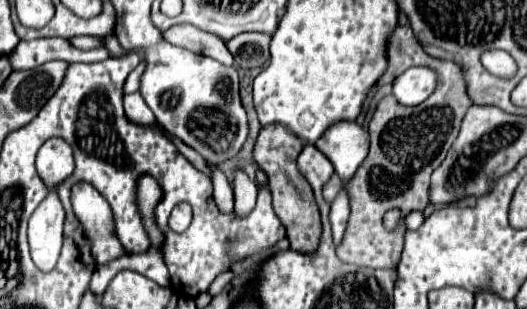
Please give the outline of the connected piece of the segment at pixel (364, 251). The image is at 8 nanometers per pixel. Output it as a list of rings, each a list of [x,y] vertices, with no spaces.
[[[409,25],[405,27],[397,27],[387,41],[387,61],[389,67],[391,65],[425,65],[429,69],[433,69],[437,73],[437,87],[435,91],[429,95],[427,101],[423,101],[417,107],[403,107],[395,101],[394,96],[387,96],[379,103],[377,109],[369,121],[369,137],[371,137],[371,149],[367,159],[359,165],[357,173],[349,179],[349,181],[341,181],[337,173],[333,173],[333,177],[323,185],[323,197],[325,201],[333,201],[337,197],[337,193],[341,189],[347,191],[349,195],[349,207],[351,207],[351,215],[349,215],[349,227],[345,231],[343,243],[337,247],[337,255],[341,261],[345,263],[353,263],[359,267],[371,267],[371,269],[393,269],[399,263],[401,257],[401,249],[403,249],[403,241],[401,241],[401,233],[405,233],[405,223],[401,219],[401,225],[397,225],[397,229],[387,231],[383,227],[383,217],[389,209],[401,209],[401,213],[411,213],[417,209],[425,209],[427,201],[429,201],[429,179],[431,173],[441,165],[441,161],[445,159],[449,147],[453,145],[457,133],[459,133],[459,125],[463,115],[467,113],[467,109],[471,107],[471,99],[467,97],[465,91],[465,79],[463,79],[463,71],[459,65],[451,63],[451,61],[441,61],[441,59],[433,59],[429,57],[423,47],[419,45],[419,41],[415,39],[413,31]]]

